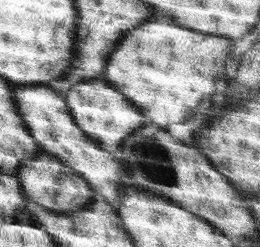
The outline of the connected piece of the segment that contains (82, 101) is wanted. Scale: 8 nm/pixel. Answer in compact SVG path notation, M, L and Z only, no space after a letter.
M104 79L80 82L77 86L72 86L64 95L64 98L73 114L73 118L76 120L77 126L94 140L98 147L102 147L106 152L112 154L116 154L121 143L146 122L140 108L132 100L126 99L122 92Z

